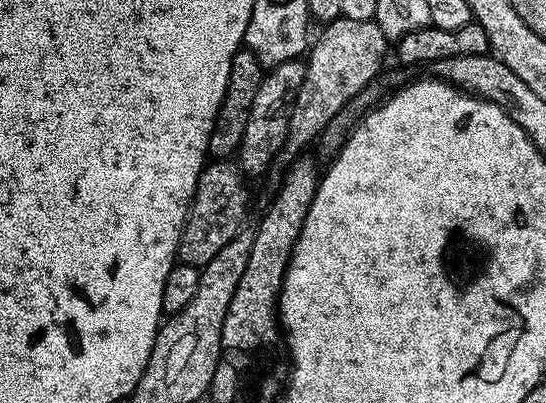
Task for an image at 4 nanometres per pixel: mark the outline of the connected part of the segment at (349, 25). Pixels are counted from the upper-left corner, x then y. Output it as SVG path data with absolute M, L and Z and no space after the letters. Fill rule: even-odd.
M342 17L334 19L322 28L319 40L312 42L305 62L305 81L295 98L289 117L286 154L298 156L311 142L318 140L335 118L344 114L376 82L383 58L389 55L389 40L377 26L374 19L353 21ZM303 147L303 148L302 148Z

